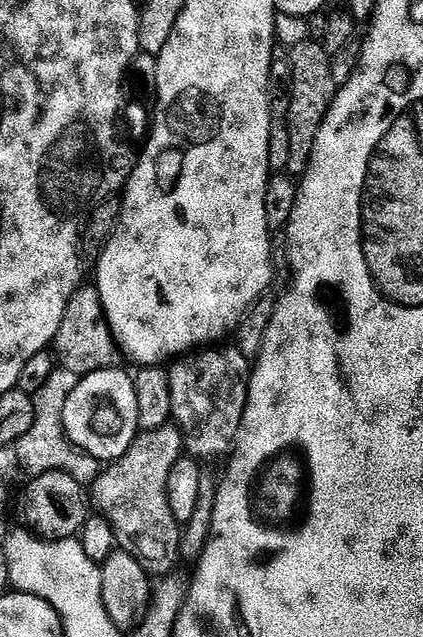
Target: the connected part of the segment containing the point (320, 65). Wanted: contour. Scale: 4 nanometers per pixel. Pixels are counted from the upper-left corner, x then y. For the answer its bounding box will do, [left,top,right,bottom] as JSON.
[287,43,338,178]

